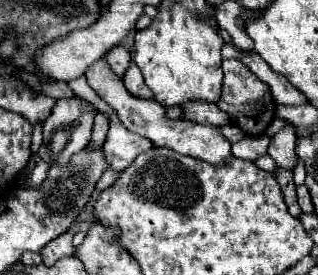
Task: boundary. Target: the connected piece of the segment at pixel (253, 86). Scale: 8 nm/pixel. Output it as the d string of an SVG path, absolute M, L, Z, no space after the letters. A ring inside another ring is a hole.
M225 59L223 73L225 73L225 79L223 79L223 89L221 89L217 107L227 111L231 117L231 123L241 127L247 135L263 135L275 119L275 101L273 101L271 89L257 75L253 75L251 69L243 65L239 59ZM247 119L253 119L253 125L247 125Z

